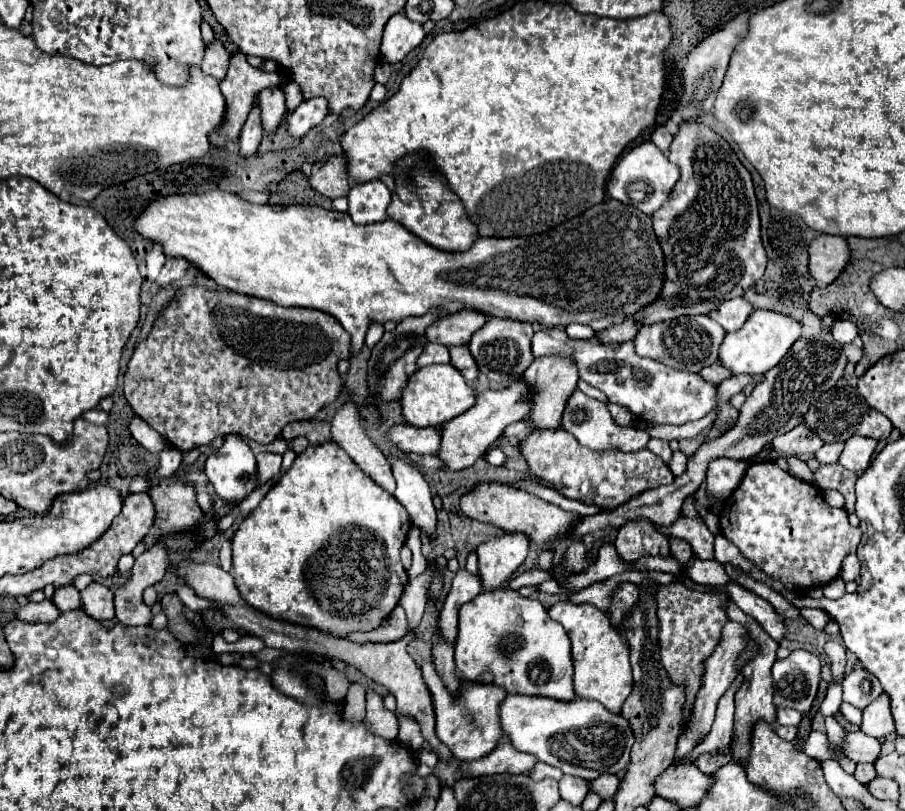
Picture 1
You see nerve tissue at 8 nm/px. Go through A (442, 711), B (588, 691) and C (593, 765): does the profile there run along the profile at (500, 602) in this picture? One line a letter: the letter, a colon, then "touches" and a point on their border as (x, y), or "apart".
A: touches (484, 683)
B: touches (571, 649)
C: touches (542, 695)

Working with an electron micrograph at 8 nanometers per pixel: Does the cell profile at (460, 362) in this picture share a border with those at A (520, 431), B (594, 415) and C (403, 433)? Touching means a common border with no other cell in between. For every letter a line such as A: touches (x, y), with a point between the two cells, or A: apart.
A: apart
B: apart
C: apart

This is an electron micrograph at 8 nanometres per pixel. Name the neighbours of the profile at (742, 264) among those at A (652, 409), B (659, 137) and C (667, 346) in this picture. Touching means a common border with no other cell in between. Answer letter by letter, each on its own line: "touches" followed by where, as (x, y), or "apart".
A: touches (611, 343)
B: touches (669, 145)
C: touches (668, 319)

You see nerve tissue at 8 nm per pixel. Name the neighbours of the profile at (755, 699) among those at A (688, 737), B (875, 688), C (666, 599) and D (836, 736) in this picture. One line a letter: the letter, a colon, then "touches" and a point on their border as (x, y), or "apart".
A: touches (742, 623)
B: apart
C: touches (725, 611)
D: apart

